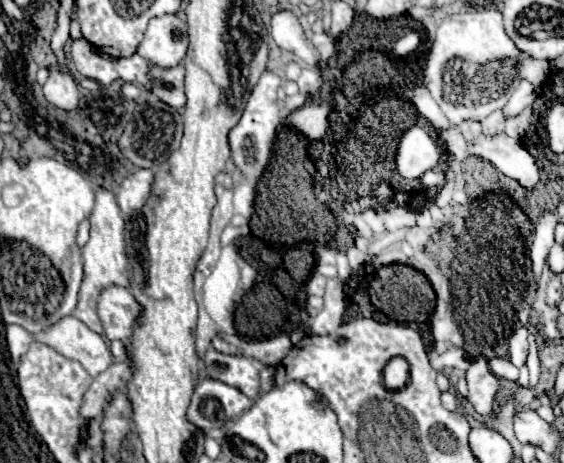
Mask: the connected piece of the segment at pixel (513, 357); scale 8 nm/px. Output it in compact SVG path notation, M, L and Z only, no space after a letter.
M516 324L510 340L508 340L508 346L510 346L510 362L514 366L522 366L526 362L526 354L528 354L528 330L524 328L524 324Z

